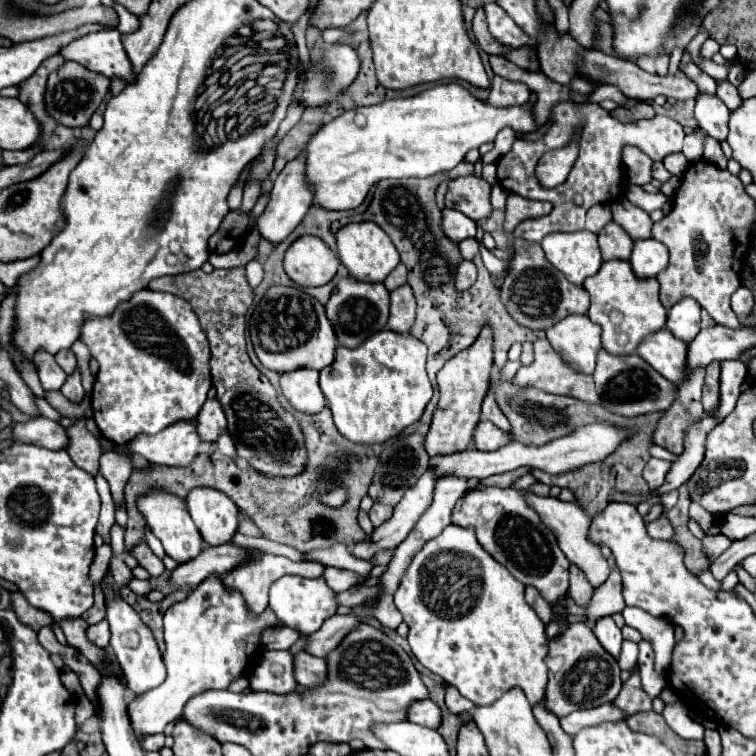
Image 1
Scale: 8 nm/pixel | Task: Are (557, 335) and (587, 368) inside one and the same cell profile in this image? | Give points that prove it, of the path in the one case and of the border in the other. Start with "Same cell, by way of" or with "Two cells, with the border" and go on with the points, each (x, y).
Same cell, by way of (571, 351)

